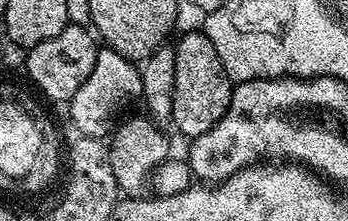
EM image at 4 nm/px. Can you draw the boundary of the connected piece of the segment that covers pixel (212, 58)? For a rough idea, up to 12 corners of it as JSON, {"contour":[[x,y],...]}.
{"contour":[[206,33],[174,42],[170,124],[205,135],[233,82]]}

